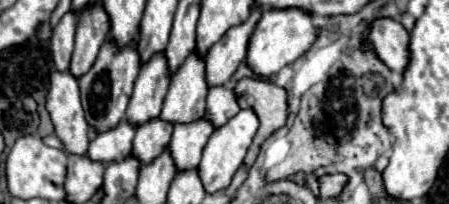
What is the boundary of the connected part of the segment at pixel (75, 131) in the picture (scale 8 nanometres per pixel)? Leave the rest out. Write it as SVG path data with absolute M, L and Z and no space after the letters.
M55 70L51 74L47 110L51 114L55 134L63 140L65 150L71 154L85 154L89 146L87 138L89 124L81 108L77 78L69 70L65 72Z

